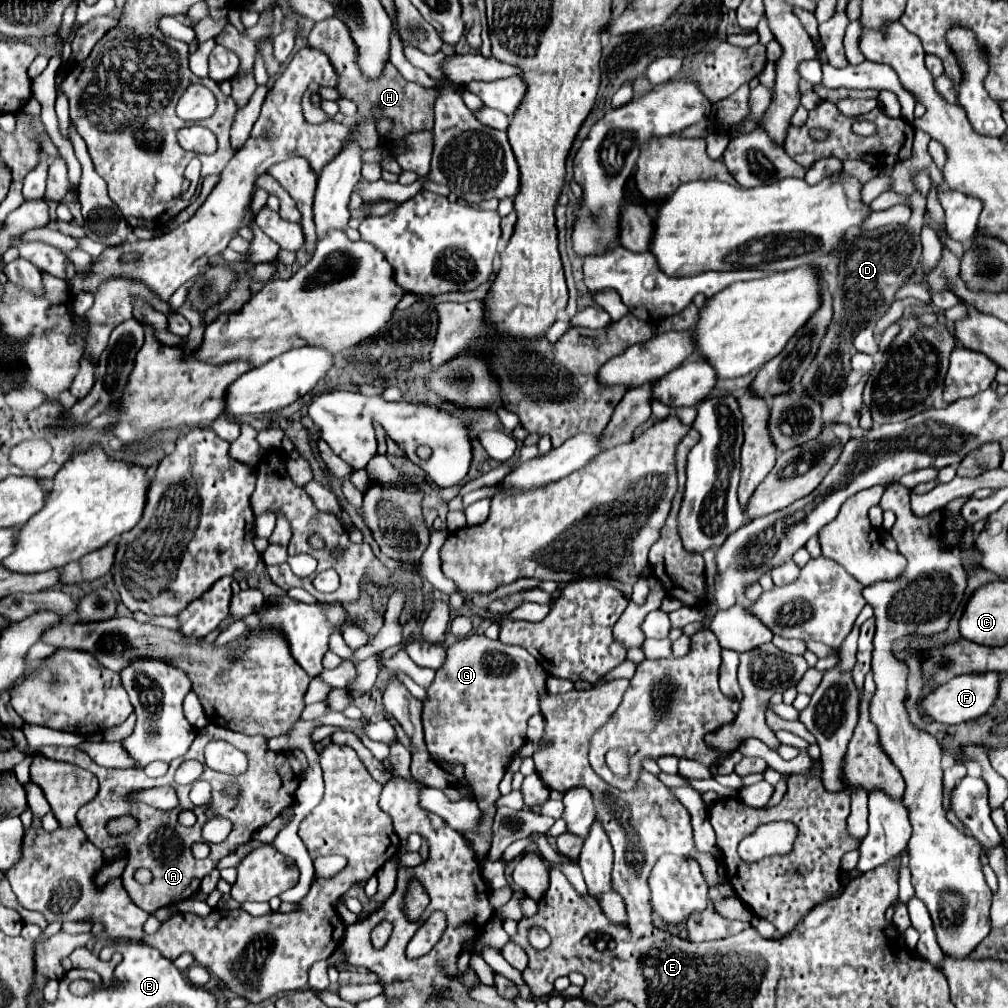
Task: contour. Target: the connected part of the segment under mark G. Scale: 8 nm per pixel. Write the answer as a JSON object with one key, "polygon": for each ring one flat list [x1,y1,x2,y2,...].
{"polygon":[[472,633,450,645,446,665,436,671,436,679,428,689,428,701,424,701,422,709,426,747,434,757,450,765,464,765,464,777,472,785,474,799,484,813,478,835,464,833,464,839,478,857,482,857,492,843,494,801,500,797,498,783,506,773,510,755,526,741,528,719,540,713,538,695,544,689,546,673,536,657,524,647,492,641,484,633]]}

